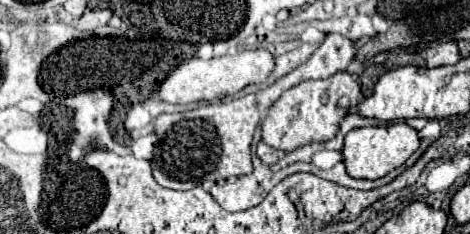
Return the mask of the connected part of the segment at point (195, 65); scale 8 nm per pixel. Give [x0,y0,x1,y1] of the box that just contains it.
[157,38,273,104]

